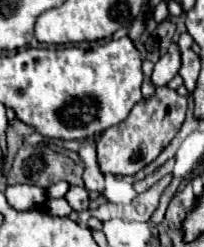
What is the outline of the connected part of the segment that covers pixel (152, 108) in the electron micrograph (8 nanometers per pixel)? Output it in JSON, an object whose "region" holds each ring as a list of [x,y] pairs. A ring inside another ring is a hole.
{"region":[[[161,86],[155,90],[155,94],[149,100],[141,100],[133,106],[131,114],[119,122],[117,126],[107,128],[101,138],[97,140],[97,164],[103,174],[113,176],[133,176],[147,164],[151,164],[163,148],[169,146],[169,142],[179,132],[187,110],[187,98],[179,96],[175,90]]]}

